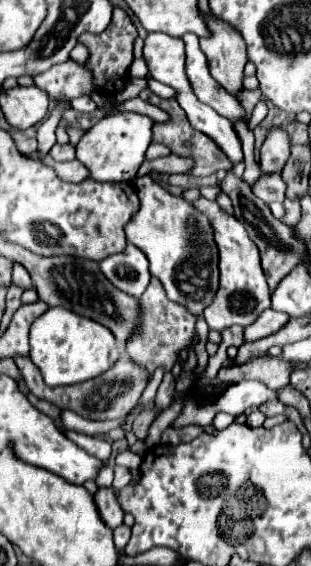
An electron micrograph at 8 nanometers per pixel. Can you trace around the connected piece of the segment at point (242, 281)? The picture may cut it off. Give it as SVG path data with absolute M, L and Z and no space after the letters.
M200 198L194 202L194 206L206 216L210 216L210 222L214 224L214 238L220 252L220 288L214 296L214 302L206 308L204 318L208 326L218 332L230 328L232 324L250 326L266 308L270 308L270 288L260 266L258 248L250 240L246 228L242 228L242 224L234 216L222 212L216 202Z

